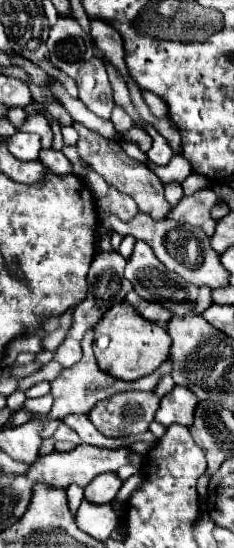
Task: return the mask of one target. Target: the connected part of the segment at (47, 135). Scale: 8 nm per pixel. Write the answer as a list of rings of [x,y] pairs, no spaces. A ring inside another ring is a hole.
[[[35,114],[31,118],[27,118],[23,122],[23,126],[19,128],[23,132],[35,132],[41,136],[41,144],[43,148],[51,148],[51,142],[53,142],[53,132],[51,132],[51,126],[49,126],[49,120],[41,114]]]

